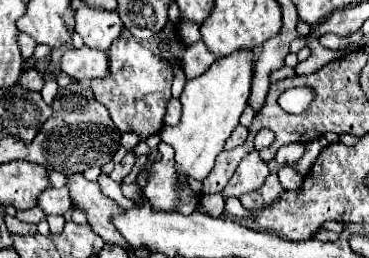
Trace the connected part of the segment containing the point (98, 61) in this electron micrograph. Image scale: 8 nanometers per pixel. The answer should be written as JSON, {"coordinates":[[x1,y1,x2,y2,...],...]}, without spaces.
{"coordinates":[[68,49,62,55,62,67,68,77,84,81,108,75,108,55,98,49]]}

